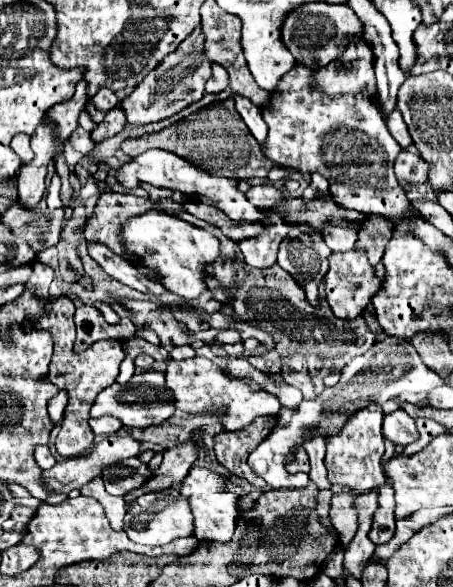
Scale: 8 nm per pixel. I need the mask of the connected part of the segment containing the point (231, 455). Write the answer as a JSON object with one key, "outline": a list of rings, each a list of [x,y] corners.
{"outline":[[[261,416],[237,432],[217,434],[213,438],[217,462],[223,464],[231,476],[239,476],[247,480],[251,486],[263,490],[261,488],[263,480],[247,466],[247,456],[273,432],[275,426],[277,426],[275,416]]]}

